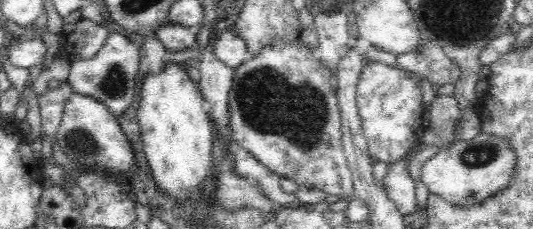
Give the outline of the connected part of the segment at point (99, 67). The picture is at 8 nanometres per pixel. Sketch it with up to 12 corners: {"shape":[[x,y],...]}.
{"shape":[[108,31],[95,57],[73,61],[74,93],[114,118],[133,104],[140,50]]}

